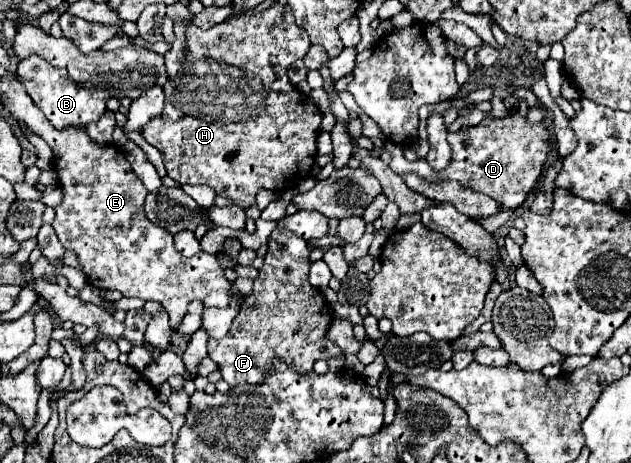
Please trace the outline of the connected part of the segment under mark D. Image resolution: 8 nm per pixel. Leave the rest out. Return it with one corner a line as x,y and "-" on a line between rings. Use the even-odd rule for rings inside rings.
510,110
504,118
488,116
478,126
462,128
454,134
448,134
448,142
452,146
452,160
448,164
448,174
444,170
432,170
428,166
426,158
420,158
409,162
402,156
400,146
390,146
390,140
386,142
386,150
392,152
392,164
390,168
396,174
408,174
412,170
414,174
420,174
422,178
428,178
430,182
446,182
454,180
462,186
468,186
470,190
476,190
478,194
488,194
490,198
496,198
500,202
500,212
514,212
532,192
534,184
538,182
544,162
548,158
548,152
552,150
552,136
544,122
530,124
526,116
518,114
518,110

